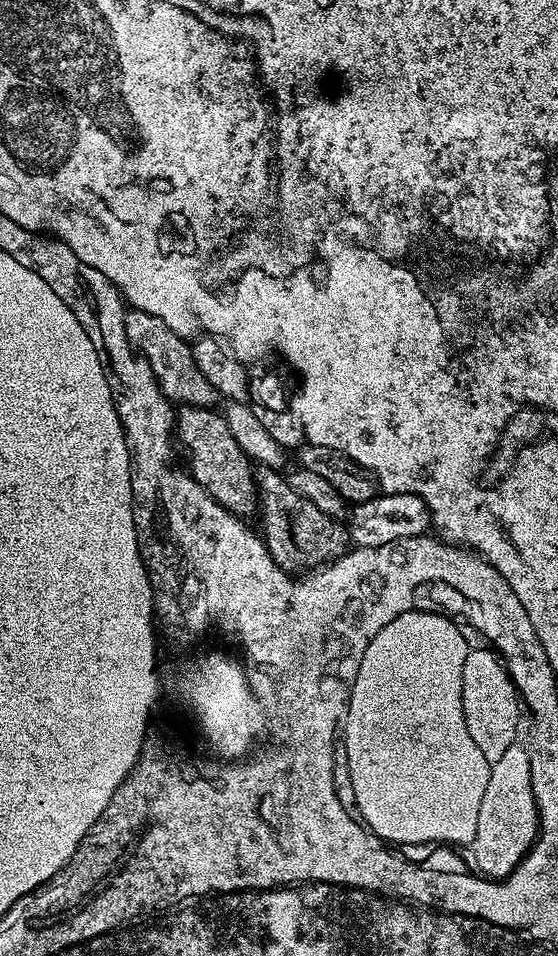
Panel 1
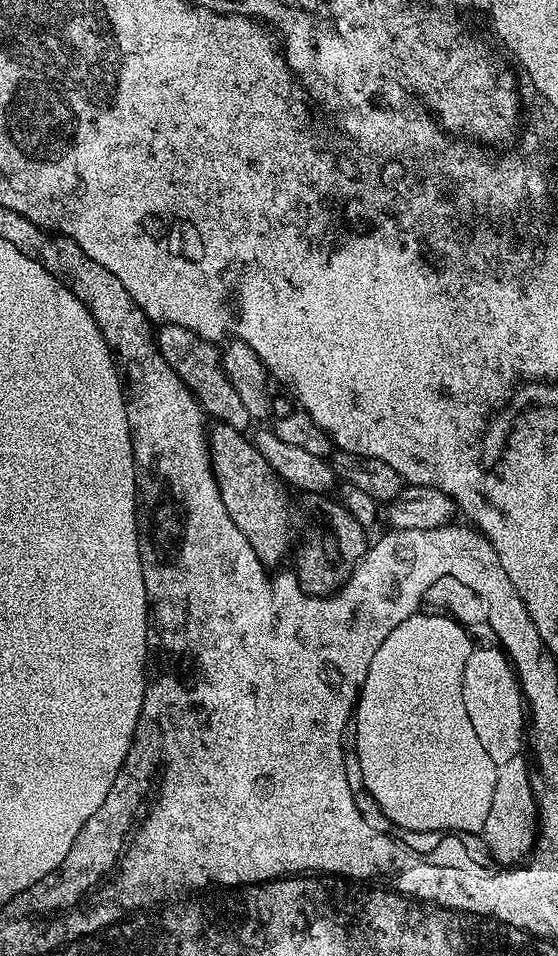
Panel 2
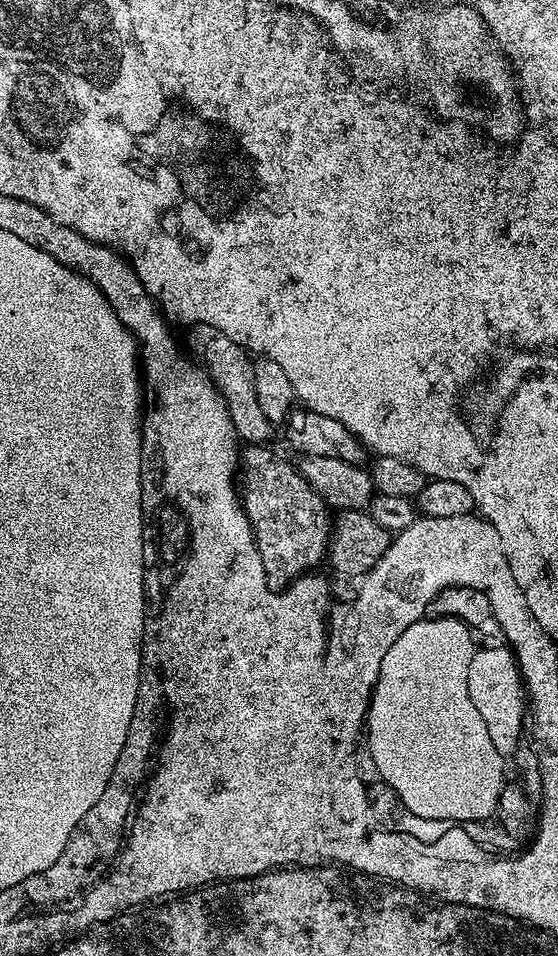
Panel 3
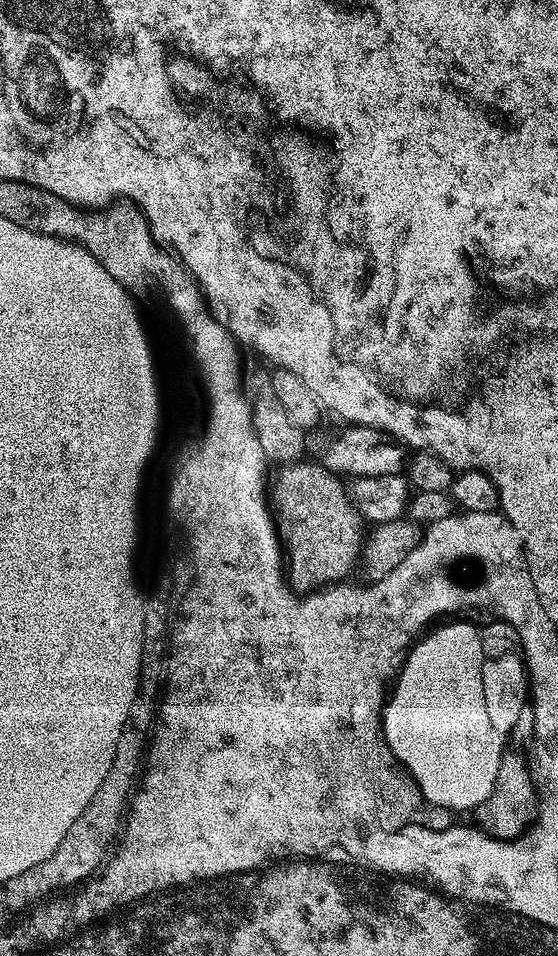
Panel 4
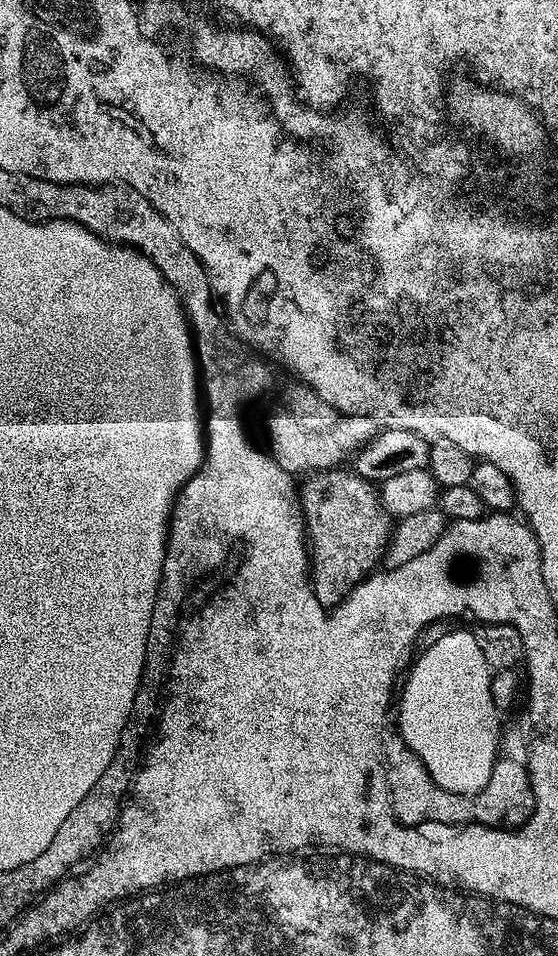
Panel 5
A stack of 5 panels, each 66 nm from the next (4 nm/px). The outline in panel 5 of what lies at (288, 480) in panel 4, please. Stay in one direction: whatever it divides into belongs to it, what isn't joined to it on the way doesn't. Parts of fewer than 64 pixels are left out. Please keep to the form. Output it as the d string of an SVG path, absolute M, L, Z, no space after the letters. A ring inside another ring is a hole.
M344 471L313 472L303 477L304 484L302 480L298 488L300 510L307 519L314 555L320 560L315 571L316 592L324 604L340 600L344 588L360 587L381 563L390 535L390 520L380 506L373 481L363 480L355 471Z

